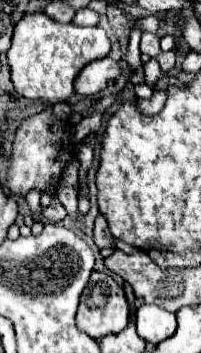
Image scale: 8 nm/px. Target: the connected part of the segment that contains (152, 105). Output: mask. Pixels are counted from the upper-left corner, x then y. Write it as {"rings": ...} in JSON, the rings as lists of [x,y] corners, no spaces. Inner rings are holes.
{"rings":[[[165,90],[163,92],[153,92],[153,96],[149,100],[137,100],[137,108],[147,114],[147,116],[153,116],[153,114],[159,114],[161,108],[165,106],[165,100],[167,100],[167,94]]]}

